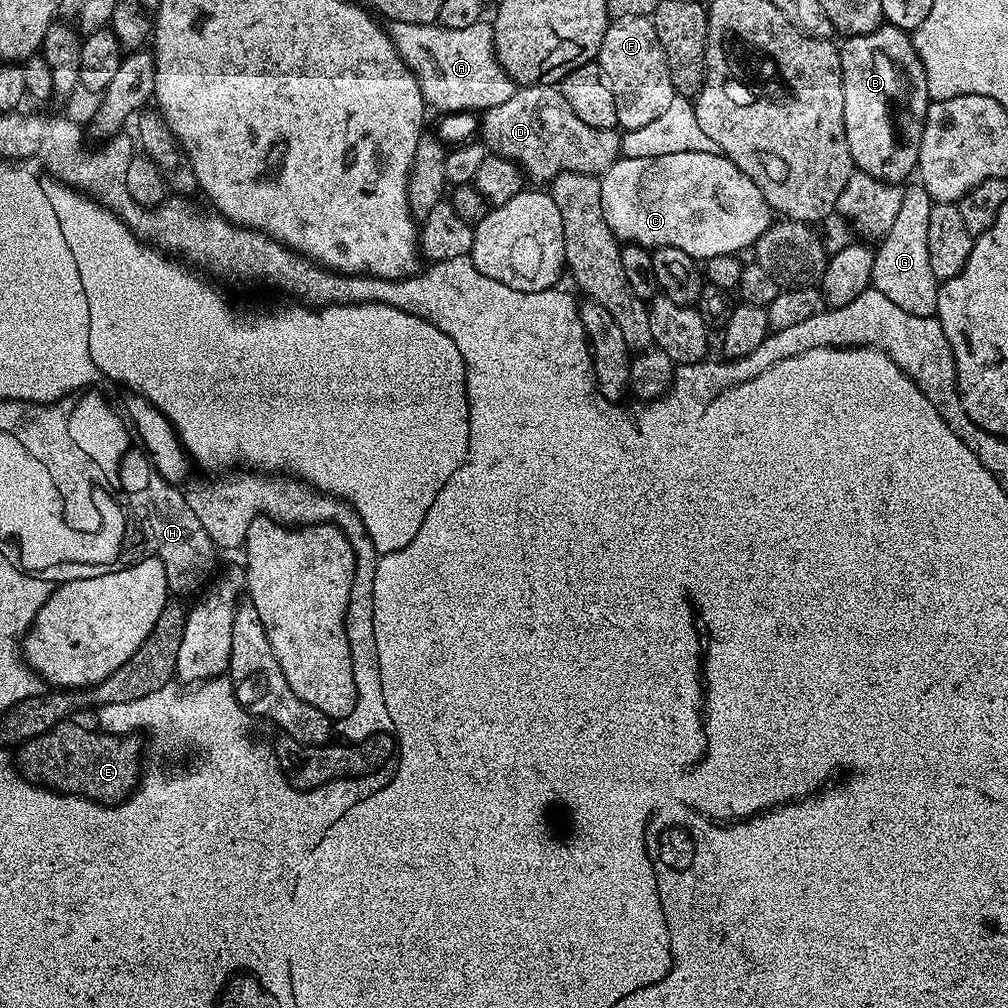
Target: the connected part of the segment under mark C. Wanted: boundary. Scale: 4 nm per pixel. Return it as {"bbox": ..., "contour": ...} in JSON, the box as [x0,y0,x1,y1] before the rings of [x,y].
{"bbox":[600,151,774,262],"contour":[[[719,151],[618,158],[600,176],[600,189],[602,214],[617,241],[638,244],[649,250],[667,248],[684,252],[697,262],[709,262],[718,255],[740,254],[743,248],[751,249],[774,220],[772,209],[766,198],[762,198],[762,190]]]}

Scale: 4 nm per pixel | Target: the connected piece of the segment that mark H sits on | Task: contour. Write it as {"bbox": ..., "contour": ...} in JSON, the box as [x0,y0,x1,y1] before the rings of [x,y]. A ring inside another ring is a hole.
{"bbox":[124,456,217,597],"contour":[[[136,456],[132,464],[124,464],[124,468],[128,468],[128,472],[124,472],[124,488],[128,488],[128,500],[124,500],[124,504],[128,504],[128,516],[132,516],[132,524],[136,524],[132,532],[140,532],[140,536],[148,540],[148,544],[144,544],[144,555],[162,562],[173,597],[195,597],[217,571],[215,542],[202,530],[202,522],[194,518],[194,510],[186,506],[186,498],[168,492],[168,488],[148,472],[148,464],[144,464],[140,456]]]}

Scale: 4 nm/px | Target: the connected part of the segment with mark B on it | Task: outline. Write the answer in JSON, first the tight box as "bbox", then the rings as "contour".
{"bbox":[839,22,930,185],"contour":[[[887,22],[870,34],[849,36],[843,43],[839,45],[839,50],[842,86],[846,98],[844,121],[852,163],[859,171],[885,180],[887,184],[903,185],[909,179],[907,176],[917,171],[920,163],[920,143],[930,103],[926,70],[914,50],[911,35]]]}

